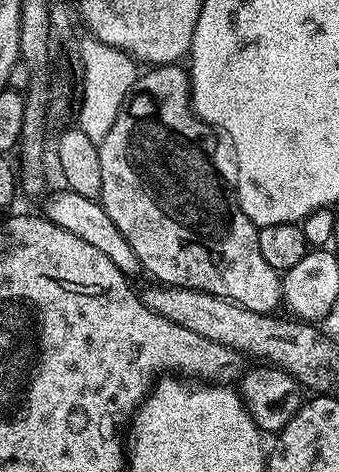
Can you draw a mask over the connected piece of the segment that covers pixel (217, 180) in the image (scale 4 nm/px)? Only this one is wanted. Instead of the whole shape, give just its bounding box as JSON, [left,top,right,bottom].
[98,65,281,314]

